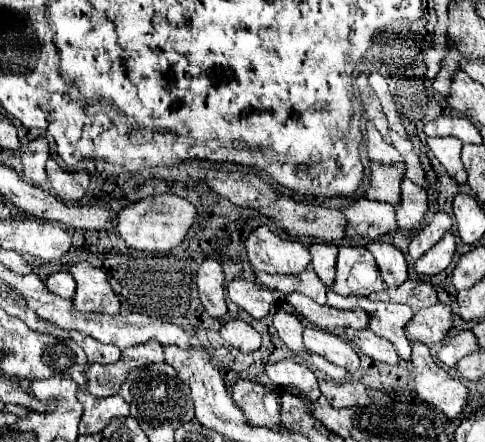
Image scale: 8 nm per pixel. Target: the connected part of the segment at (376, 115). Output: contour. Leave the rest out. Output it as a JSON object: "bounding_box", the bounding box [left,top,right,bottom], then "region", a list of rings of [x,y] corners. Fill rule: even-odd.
{"bounding_box":[358,74,388,140],"region":[[[360,74],[360,80],[358,80],[358,88],[360,88],[360,98],[362,98],[362,108],[366,112],[366,116],[374,122],[376,130],[388,140],[388,126],[386,126],[386,116],[380,108],[380,100],[376,98],[376,94],[372,92],[370,84],[368,84],[368,76],[366,74]]]}

